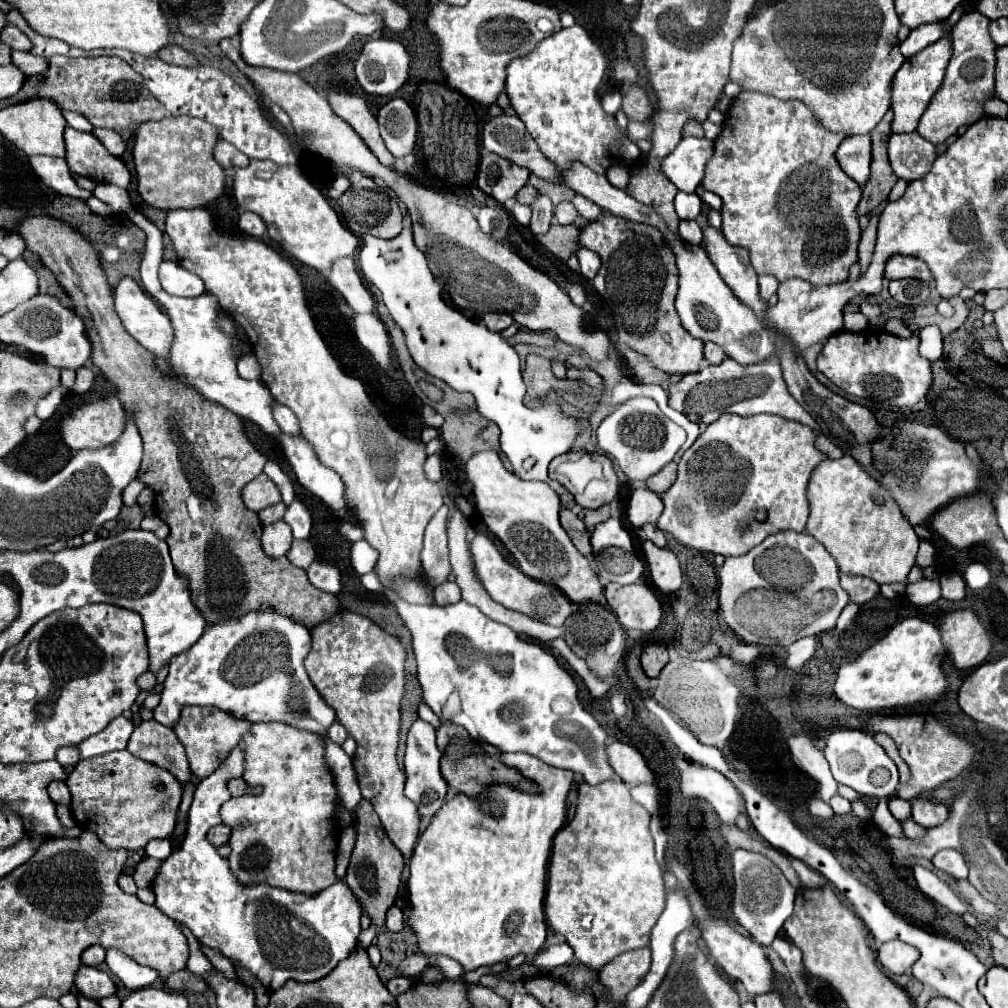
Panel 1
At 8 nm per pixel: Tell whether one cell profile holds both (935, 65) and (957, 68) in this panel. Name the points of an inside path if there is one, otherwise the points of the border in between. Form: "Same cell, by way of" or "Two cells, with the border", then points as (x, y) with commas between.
Two cells, with the border (917, 130), (924, 111), (926, 111), (932, 97), (942, 84), (946, 67), (952, 58), (952, 38), (949, 32)

